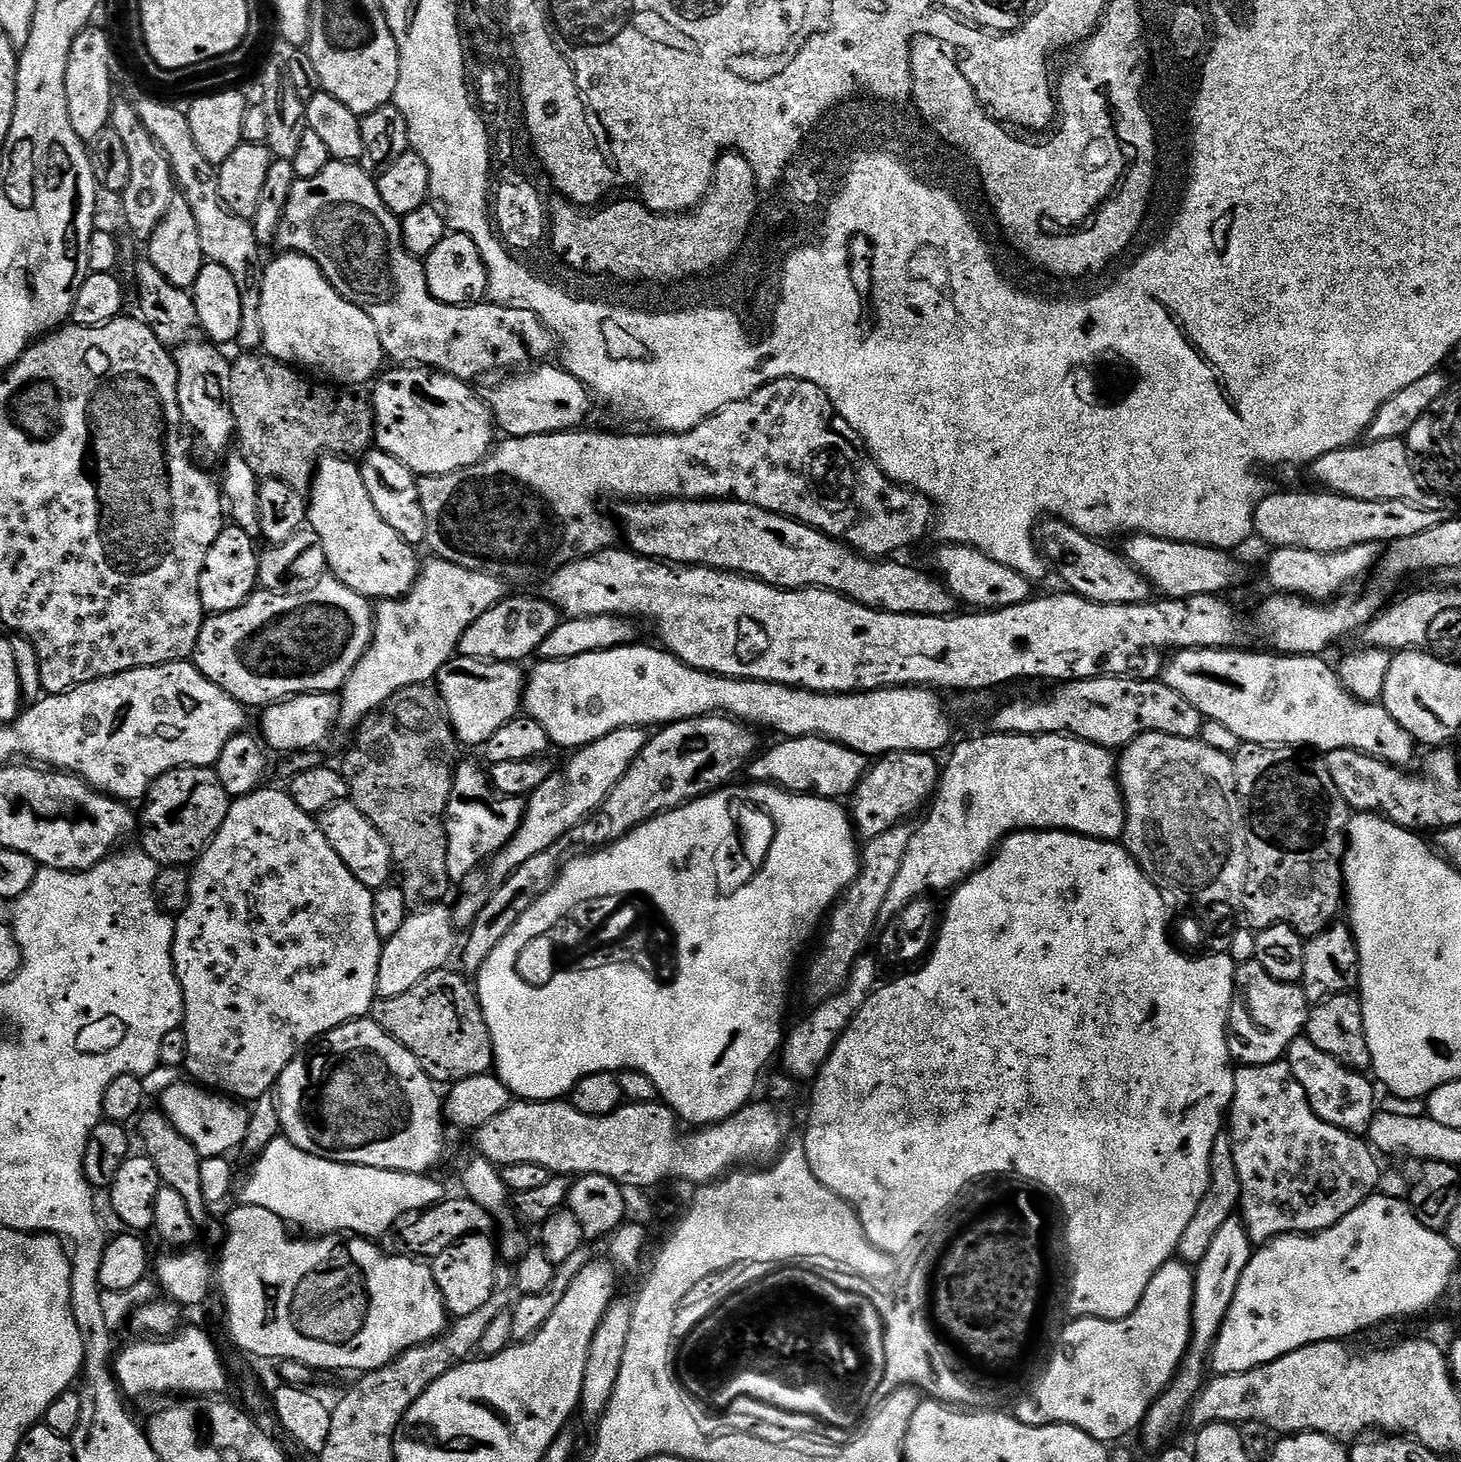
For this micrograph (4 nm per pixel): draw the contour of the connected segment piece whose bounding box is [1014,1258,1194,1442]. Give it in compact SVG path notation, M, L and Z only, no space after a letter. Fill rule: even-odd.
M1179 1258L1167 1260L1163 1266L1156 1271L1154 1278L1150 1278L1150 1286L1146 1286L1146 1294L1142 1294L1142 1302L1138 1302L1138 1306L1126 1318L1121 1320L1084 1320L1076 1324L1072 1324L1072 1328L1068 1328L1068 1332L1064 1332L1062 1338L1062 1346L1060 1348L1060 1356L1056 1356L1056 1361L1052 1364L1052 1369L1046 1370L1044 1376L1044 1384L1040 1384L1040 1397L1027 1397L1022 1400L1015 1401L1014 1415L1026 1426L1046 1426L1047 1424L1069 1424L1078 1430L1082 1430L1086 1434L1090 1434L1090 1438L1101 1442L1109 1442L1108 1440L1120 1440L1123 1436L1128 1436L1132 1431L1139 1429L1146 1417L1148 1411L1152 1409L1154 1401L1160 1397L1167 1388L1170 1387L1172 1381L1176 1379L1184 1362L1184 1357L1188 1355L1188 1342L1192 1338L1192 1291L1194 1290L1194 1272L1189 1265L1185 1264Z

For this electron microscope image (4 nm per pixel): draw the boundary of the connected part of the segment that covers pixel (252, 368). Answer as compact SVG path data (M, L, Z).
M267 354L240 355L244 356L231 361L228 397L230 410L236 419L235 439L238 444L240 440L238 455L246 458L246 466L254 470L257 478L281 480L295 492L304 494L311 489L317 463L325 454L356 458L373 447L376 419L372 413L371 399L367 395L359 396L356 393L359 391L333 386L328 382L315 384L314 381L307 380L308 376L303 371Z

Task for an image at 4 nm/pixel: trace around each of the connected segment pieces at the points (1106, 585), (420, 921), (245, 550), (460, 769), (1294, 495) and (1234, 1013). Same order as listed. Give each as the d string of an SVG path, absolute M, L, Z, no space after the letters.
M1055 518L1041 521L1034 535L1045 555L1058 557L1060 574L1075 595L1108 605L1143 604L1151 599L1152 587L1148 580L1119 551L1104 546L1103 541L1082 535L1076 528Z
M443 903L421 907L413 911L402 922L402 930L383 941L378 962L378 982L376 995L381 1000L398 998L406 990L418 986L426 974L434 974L439 968L448 968L448 959L458 948L458 929L452 921L452 908Z
M225 526L218 534L210 554L206 554L206 566L202 566L200 597L205 613L229 612L242 606L257 591L260 578L260 557L257 541L246 530Z
M457 763L444 829L448 831L446 866L453 882L464 880L479 864L487 865L496 853L510 843L524 817L526 804L518 796L501 796L492 787L485 769L476 764Z
M1276 492L1256 507L1257 537L1277 548L1301 548L1311 552L1341 552L1354 546L1387 546L1394 540L1414 538L1434 523L1434 513L1410 502L1362 502L1336 492Z
M1255 958L1239 965L1236 969L1236 989L1232 995L1232 1009L1228 1015L1228 1053L1237 1065L1273 1064L1275 1060L1285 1059L1290 1042L1294 1042L1308 1027L1310 1005L1303 987L1290 982L1278 982L1270 978L1266 970Z

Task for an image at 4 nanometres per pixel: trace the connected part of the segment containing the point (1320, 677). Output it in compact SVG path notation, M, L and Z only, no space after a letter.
M1191 648L1185 652L1177 651L1175 655L1165 663L1162 673L1163 683L1170 685L1174 690L1178 690L1178 694L1182 694L1182 698L1186 698L1186 702L1190 702L1190 706L1194 706L1194 710L1198 710L1208 720L1220 722L1222 725L1226 726L1226 728L1229 729L1231 733L1236 734L1237 738L1243 743L1270 744L1273 746L1303 746L1305 749L1319 750L1324 754L1333 752L1334 750L1349 748L1350 750L1358 750L1362 754L1366 754L1372 758L1378 758L1382 762L1392 764L1396 768L1407 769L1409 767L1408 763L1415 758L1416 751L1418 751L1418 745L1416 741L1413 740L1411 734L1406 730L1402 730L1402 726L1398 726L1398 722L1394 722L1394 718L1390 718L1390 714L1384 709L1383 703L1359 700L1350 695L1342 686L1340 675L1336 673L1336 669L1331 663L1328 665L1327 662L1324 661L1324 658L1320 656L1286 656L1283 654L1273 654L1268 650L1263 650L1264 652L1248 651L1252 650Z

